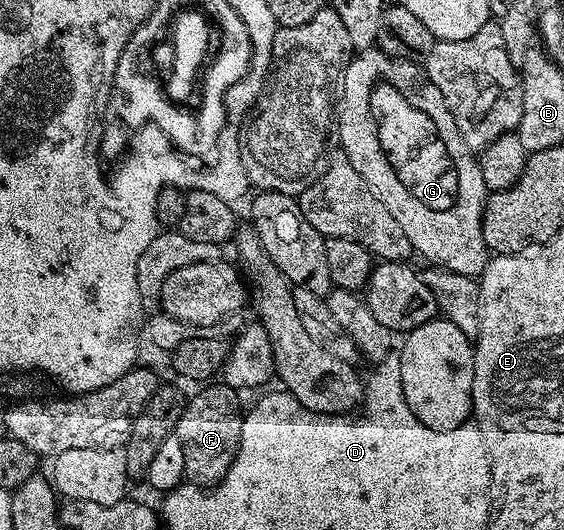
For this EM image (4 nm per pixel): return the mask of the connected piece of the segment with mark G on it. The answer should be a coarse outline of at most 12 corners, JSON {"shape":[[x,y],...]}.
{"shape":[[417,61],[342,71],[341,153],[443,270],[481,275],[488,191]]}

